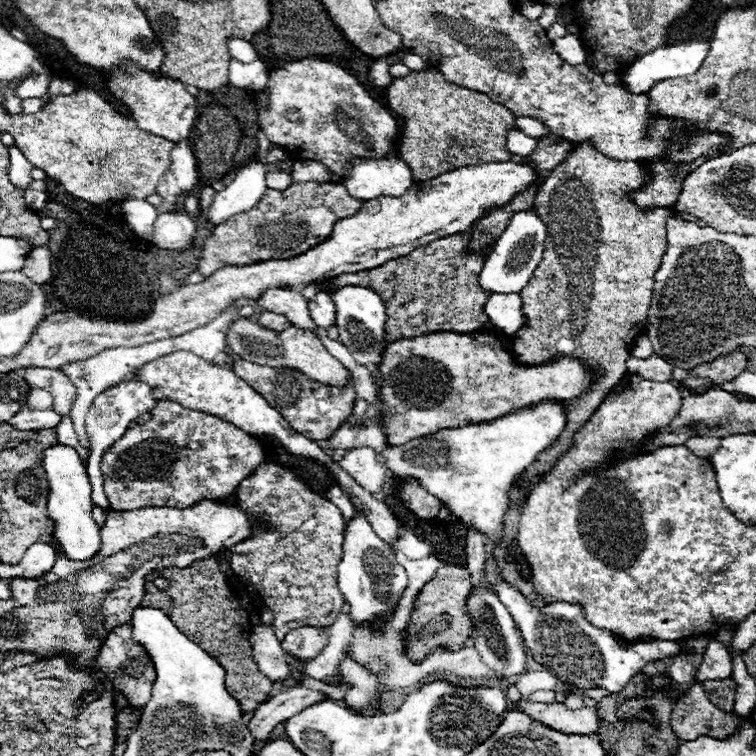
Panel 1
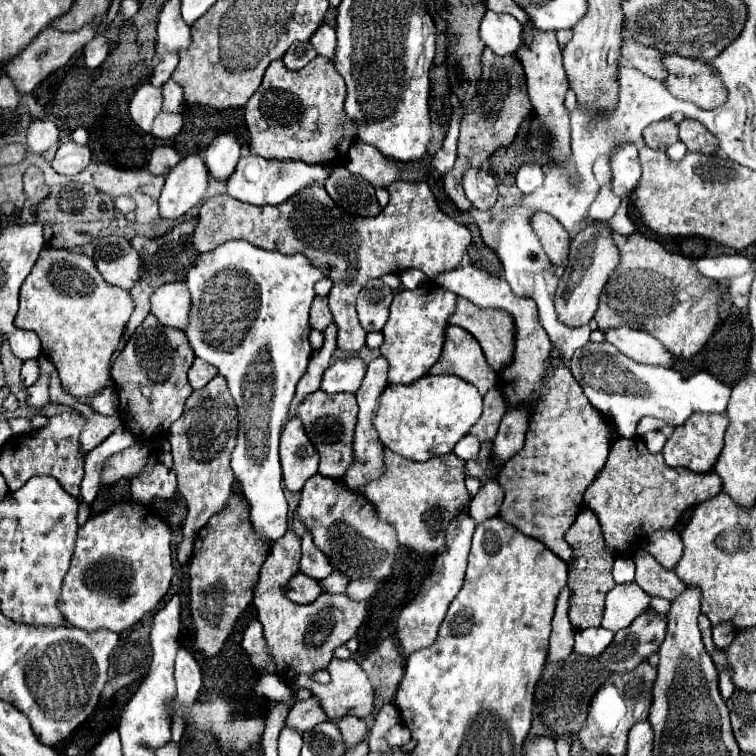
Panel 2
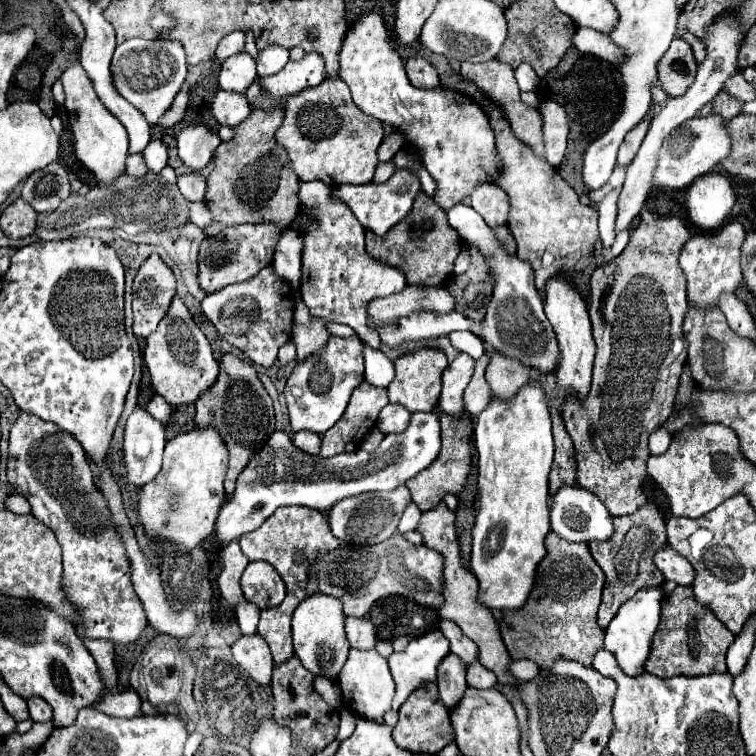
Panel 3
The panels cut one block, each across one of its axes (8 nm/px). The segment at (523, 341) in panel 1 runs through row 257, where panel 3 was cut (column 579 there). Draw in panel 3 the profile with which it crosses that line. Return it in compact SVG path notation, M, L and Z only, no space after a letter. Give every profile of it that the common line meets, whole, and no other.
M548 532L546 536L546 556L536 568L536 582L530 592L530 598L520 610L502 610L502 620L500 620L500 634L502 640L514 660L528 658L534 660L540 668L552 666L558 658L564 660L574 660L584 666L592 666L592 660L598 650L602 650L604 642L604 630L596 624L596 610L600 604L602 596L602 586L604 586L604 572L600 566L594 562L588 544L572 544L560 538L554 532Z

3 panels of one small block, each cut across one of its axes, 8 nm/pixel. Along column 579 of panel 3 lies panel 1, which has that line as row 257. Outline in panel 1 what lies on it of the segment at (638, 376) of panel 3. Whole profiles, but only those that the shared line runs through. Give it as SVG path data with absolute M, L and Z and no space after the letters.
M454 234L440 238L432 244L416 248L408 256L388 260L386 264L370 270L360 270L354 274L342 274L328 280L328 290L340 288L342 284L362 284L374 288L386 302L386 328L384 340L394 342L402 338L414 338L430 332L456 332L468 334L484 324L488 316L484 314L484 304L490 292L478 286L478 274L482 270L486 254L468 254L468 234Z

